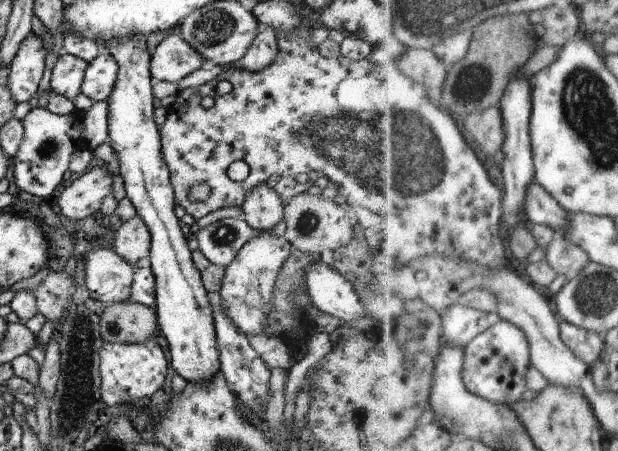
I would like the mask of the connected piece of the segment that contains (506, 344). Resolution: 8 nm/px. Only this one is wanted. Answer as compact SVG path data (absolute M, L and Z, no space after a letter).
M501 319L476 336L467 346L463 380L465 386L477 396L491 402L512 405L519 402L527 388L526 374L530 371L530 341L526 332L512 322Z

